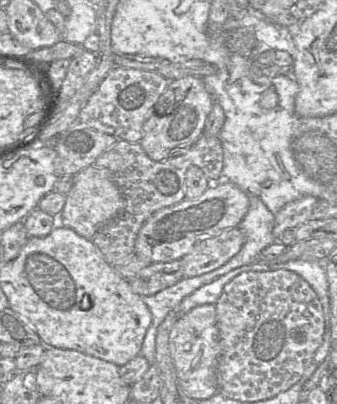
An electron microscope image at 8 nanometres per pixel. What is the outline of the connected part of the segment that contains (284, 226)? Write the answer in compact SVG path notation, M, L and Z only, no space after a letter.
M307 195L286 204L274 214L272 233L275 240L278 241L287 229L298 228L311 220L318 201L316 197Z

